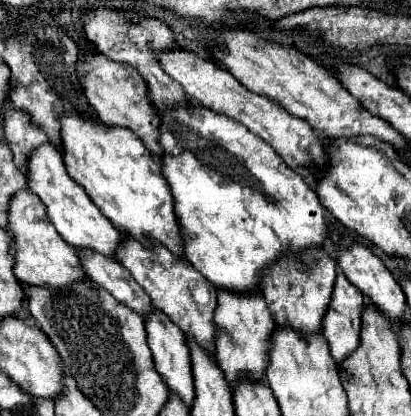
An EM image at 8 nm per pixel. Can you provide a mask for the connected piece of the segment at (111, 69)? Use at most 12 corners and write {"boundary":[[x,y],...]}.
{"boundary":[[82,55],[76,73],[102,123],[154,155],[160,119],[130,65]]}

